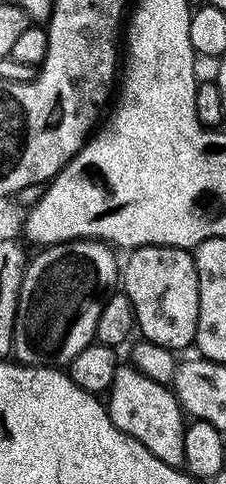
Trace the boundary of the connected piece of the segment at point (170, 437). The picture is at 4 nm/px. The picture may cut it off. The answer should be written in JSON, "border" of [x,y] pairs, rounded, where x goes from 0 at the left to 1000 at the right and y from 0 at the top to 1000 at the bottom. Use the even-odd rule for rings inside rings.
{"border":[[[597,756],[566,758],[522,758],[509,789],[473,812],[491,872],[509,872],[527,888],[650,921],[650,930],[668,930],[686,946],[739,955],[739,963],[801,967],[819,955],[810,905],[827,882],[823,853],[783,833],[779,816],[735,795],[686,789]]]}

